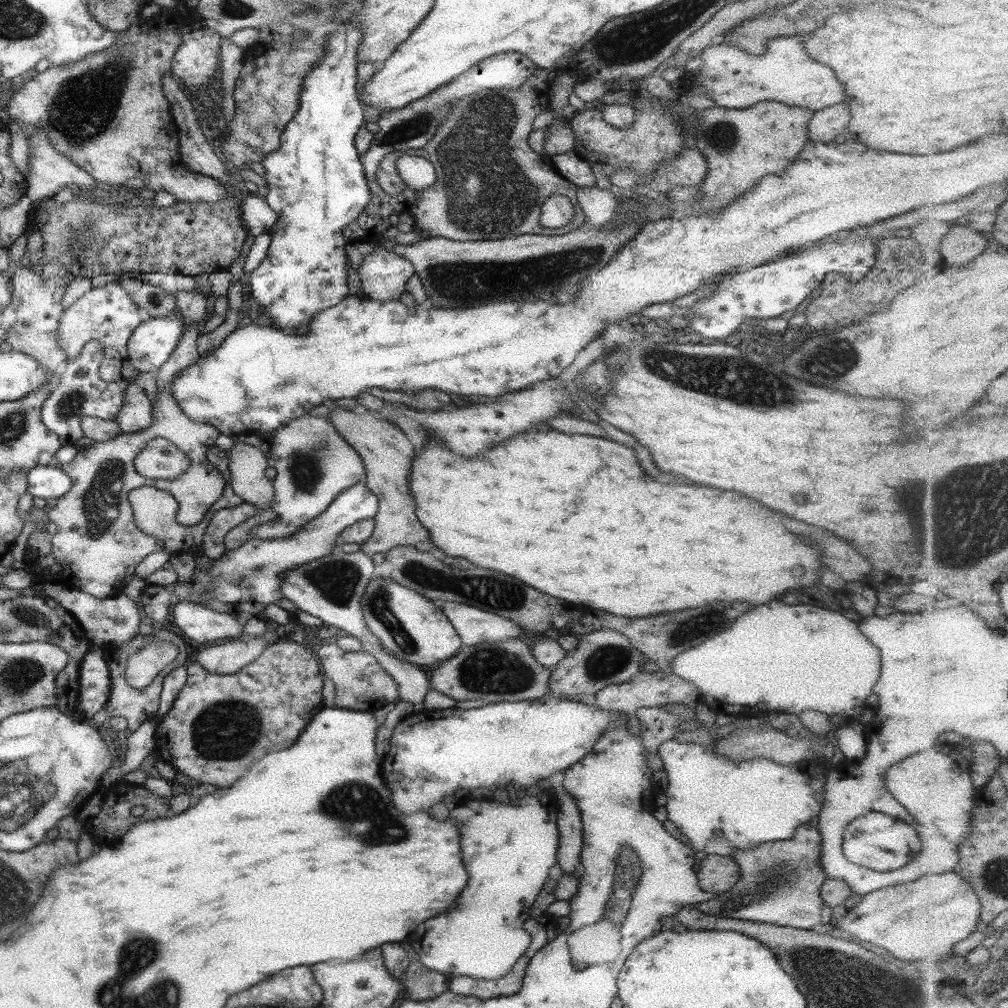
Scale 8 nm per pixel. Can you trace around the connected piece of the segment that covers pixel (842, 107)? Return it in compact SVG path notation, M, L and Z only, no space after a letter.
M843 102L813 111L811 117L806 125L809 141L833 141L835 136L846 134L850 120L849 109Z

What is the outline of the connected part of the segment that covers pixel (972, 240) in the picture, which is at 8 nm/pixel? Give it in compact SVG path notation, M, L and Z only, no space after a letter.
M954 223L951 232L943 238L940 250L943 250L942 256L948 266L963 266L975 260L979 254L983 254L988 247L987 238L981 232Z

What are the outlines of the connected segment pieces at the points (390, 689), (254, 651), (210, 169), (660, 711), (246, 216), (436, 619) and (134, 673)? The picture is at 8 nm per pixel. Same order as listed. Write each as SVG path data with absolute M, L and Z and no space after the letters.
M323 642L315 656L319 660L321 674L335 686L335 708L373 712L398 700L396 682L369 653L359 649L355 652L343 652L337 644Z
M265 635L249 640L232 639L195 653L195 662L213 674L233 674L253 662L267 647Z
M165 71L165 75L163 75L162 91L170 108L172 121L175 123L177 130L176 135L178 137L179 144L179 154L181 156L181 160L183 160L183 164L185 164L185 168L187 168L189 172L203 174L203 176L215 179L221 184L228 184L227 176L229 176L229 170L231 167L228 166L228 163L221 162L213 151L211 151L209 137L206 136L205 133L201 132L201 128L195 118L195 110L193 110L191 102L189 102L189 100L185 97L177 79L169 73L169 71Z
M667 705L649 708L648 711L638 711L635 713L639 720L640 731L639 738L645 748L645 760L647 768L651 772L663 770L663 763L659 762L658 746L673 738L676 729L675 726L683 720L675 718L673 714L667 712Z
M247 194L241 203L241 218L247 226L247 235L256 237L265 233L276 221L276 214L257 194Z
M379 576L371 578L359 604L367 630L388 653L412 665L429 666L433 662L445 661L453 658L463 646L457 632L435 603L395 581Z
M167 641L149 643L127 657L125 680L131 688L145 688L156 674L177 656L177 647Z

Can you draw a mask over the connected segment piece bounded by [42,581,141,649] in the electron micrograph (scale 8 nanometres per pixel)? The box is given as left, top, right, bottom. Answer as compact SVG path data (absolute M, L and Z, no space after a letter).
M56 581L43 583L43 594L53 600L61 609L67 610L71 616L81 626L85 636L90 640L93 646L104 648L107 643L121 644L137 635L137 626L141 622L139 612L137 612L136 603L121 592L114 598L103 601L92 598L85 592L79 592L77 588L68 587L66 584Z

